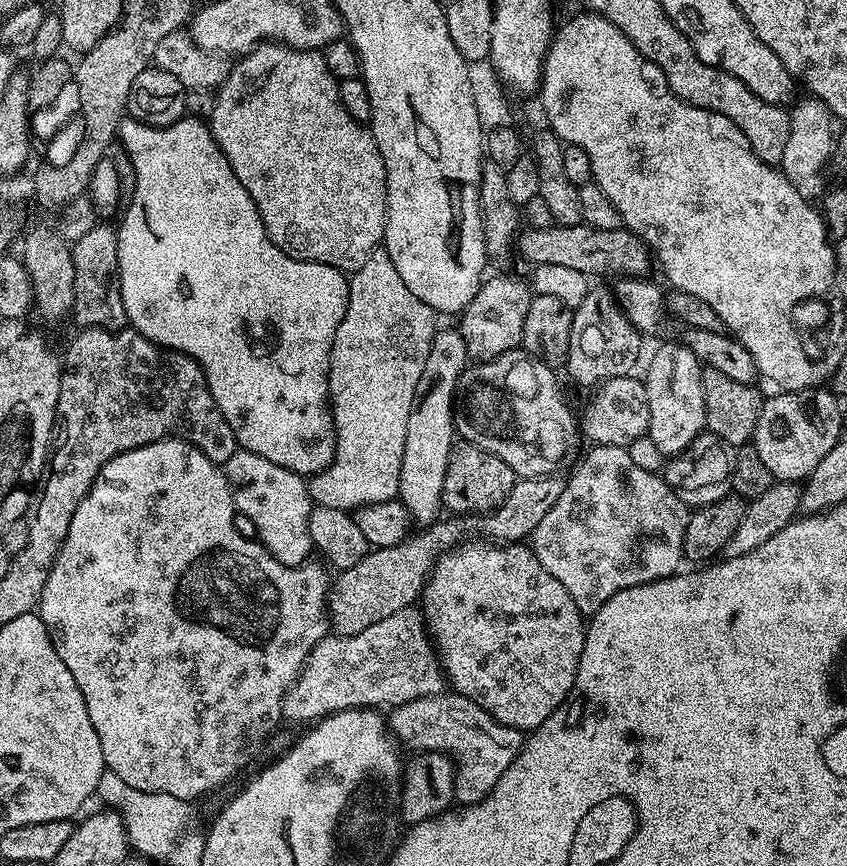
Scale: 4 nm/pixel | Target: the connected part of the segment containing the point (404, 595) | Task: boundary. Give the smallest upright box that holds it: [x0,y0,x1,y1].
[328,518,465,636]

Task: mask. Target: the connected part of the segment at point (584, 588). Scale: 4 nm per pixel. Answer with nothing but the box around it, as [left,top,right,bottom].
[530,444,690,614]

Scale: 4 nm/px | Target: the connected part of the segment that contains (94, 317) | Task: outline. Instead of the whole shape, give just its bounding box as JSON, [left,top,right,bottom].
[71,222,128,330]

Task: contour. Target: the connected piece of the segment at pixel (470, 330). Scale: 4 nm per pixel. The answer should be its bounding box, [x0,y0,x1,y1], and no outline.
[458,276,534,361]

